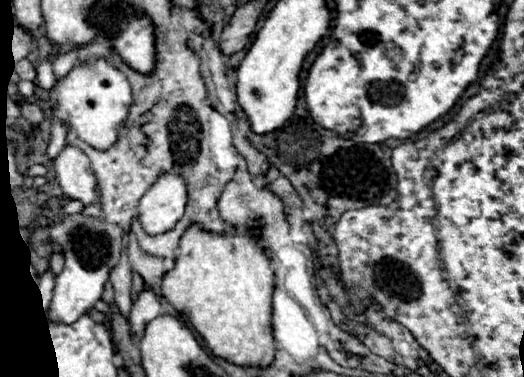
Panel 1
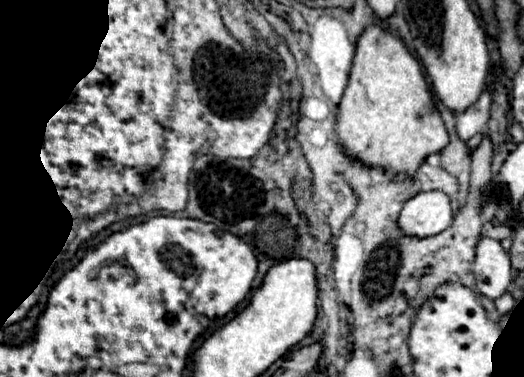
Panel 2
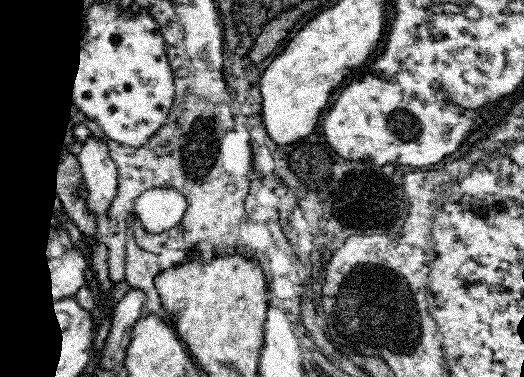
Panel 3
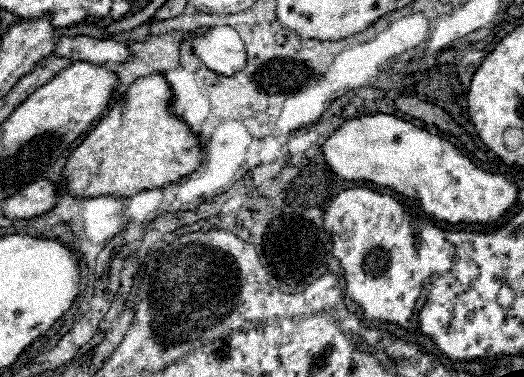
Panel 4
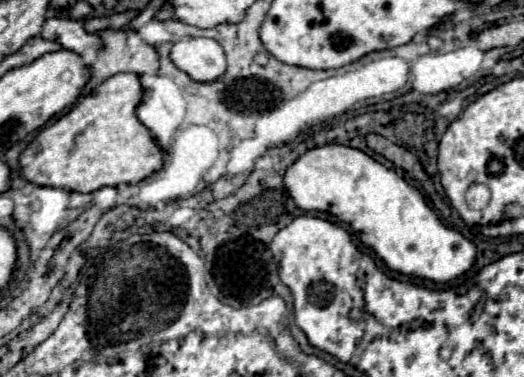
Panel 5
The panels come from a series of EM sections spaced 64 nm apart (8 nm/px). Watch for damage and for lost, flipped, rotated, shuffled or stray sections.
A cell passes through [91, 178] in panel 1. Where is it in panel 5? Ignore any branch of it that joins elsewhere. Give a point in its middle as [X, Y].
[208, 9]

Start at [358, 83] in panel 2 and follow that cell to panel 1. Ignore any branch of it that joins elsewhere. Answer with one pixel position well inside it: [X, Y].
[223, 283]

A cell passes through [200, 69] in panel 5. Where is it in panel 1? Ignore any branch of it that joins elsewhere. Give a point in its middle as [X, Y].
[164, 203]

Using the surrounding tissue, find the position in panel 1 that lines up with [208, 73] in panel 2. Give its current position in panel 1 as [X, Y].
[408, 284]

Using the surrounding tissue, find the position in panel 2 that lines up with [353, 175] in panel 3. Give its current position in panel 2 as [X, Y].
[239, 217]

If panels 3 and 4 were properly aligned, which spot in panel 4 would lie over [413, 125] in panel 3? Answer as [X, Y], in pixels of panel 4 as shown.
[381, 274]

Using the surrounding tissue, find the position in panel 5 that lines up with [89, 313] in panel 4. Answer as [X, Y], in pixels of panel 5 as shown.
[31, 299]

